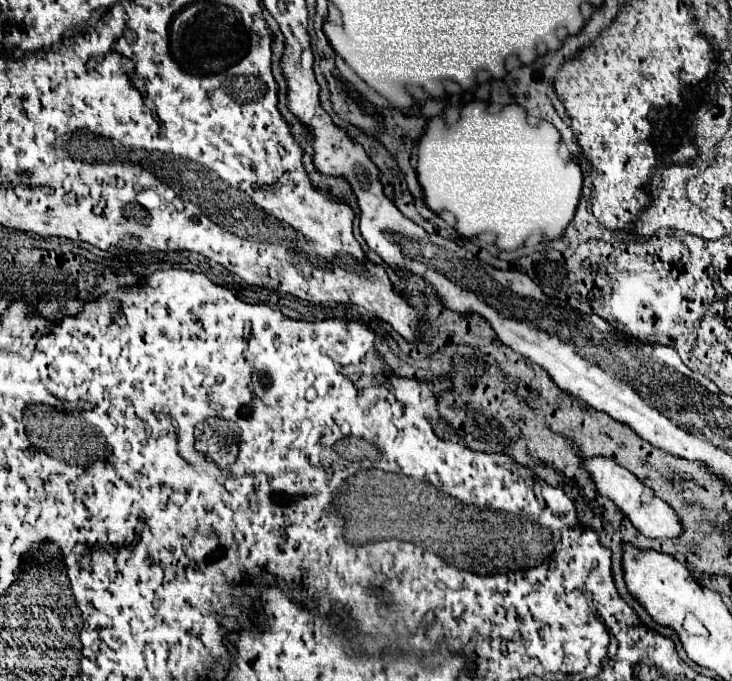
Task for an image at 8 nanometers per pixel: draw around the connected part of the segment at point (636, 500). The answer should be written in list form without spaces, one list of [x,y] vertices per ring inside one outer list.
[[[593,457],[583,461],[585,469],[589,471],[589,475],[593,477],[599,493],[603,497],[609,497],[611,501],[615,501],[615,505],[631,519],[631,523],[645,535],[645,537],[679,537],[683,531],[683,523],[679,519],[679,515],[673,511],[671,505],[667,505],[663,499],[659,499],[647,485],[643,485],[631,471],[627,471],[625,467],[617,465],[615,461],[607,459],[607,457]]]

